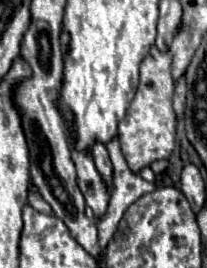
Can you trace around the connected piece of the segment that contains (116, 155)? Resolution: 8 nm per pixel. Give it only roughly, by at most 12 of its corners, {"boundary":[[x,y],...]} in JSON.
{"boundary":[[118,136],[106,142],[112,190],[98,244],[104,250],[126,208],[156,186],[126,164]]}

